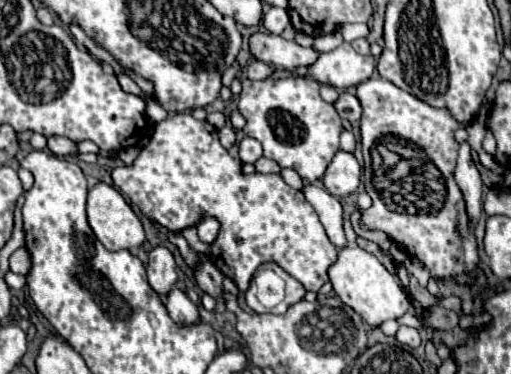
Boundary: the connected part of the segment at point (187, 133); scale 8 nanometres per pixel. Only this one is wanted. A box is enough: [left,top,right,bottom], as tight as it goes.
[112,113,338,291]

